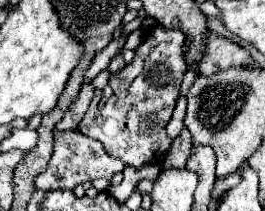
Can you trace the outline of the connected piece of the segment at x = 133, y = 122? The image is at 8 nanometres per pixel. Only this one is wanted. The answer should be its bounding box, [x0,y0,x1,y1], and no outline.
[79,25,187,165]

